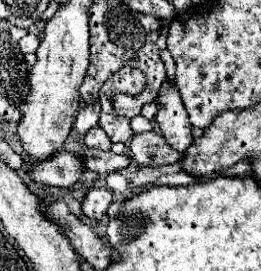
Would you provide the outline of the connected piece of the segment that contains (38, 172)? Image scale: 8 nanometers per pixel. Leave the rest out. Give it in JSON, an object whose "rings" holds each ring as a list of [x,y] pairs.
{"rings":[[[61,150],[51,160],[33,164],[31,180],[49,184],[49,186],[59,186],[59,188],[71,188],[79,180],[81,172],[83,172],[83,166],[79,164],[79,156],[73,152]]]}

